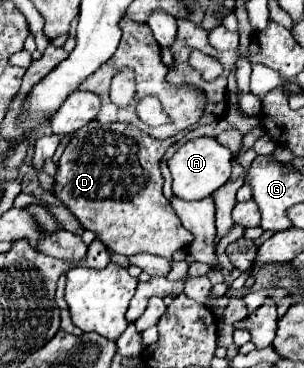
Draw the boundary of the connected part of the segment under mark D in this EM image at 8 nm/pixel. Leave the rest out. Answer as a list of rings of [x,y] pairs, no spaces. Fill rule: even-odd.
[[[91,121],[87,123],[83,129],[79,129],[79,133],[73,135],[73,139],[69,141],[61,161],[59,161],[59,171],[55,175],[55,183],[53,183],[53,195],[65,203],[65,207],[71,209],[71,213],[81,221],[81,225],[93,233],[97,233],[97,237],[115,253],[121,253],[125,257],[129,255],[137,255],[137,253],[151,253],[151,255],[159,255],[165,257],[172,263],[170,280],[183,280],[184,293],[193,298],[199,304],[215,311],[215,317],[221,319],[223,317],[223,309],[227,307],[227,297],[223,295],[221,299],[208,301],[212,284],[208,277],[202,277],[202,282],[198,282],[198,277],[187,277],[189,264],[186,261],[175,261],[173,253],[191,245],[193,235],[181,225],[181,221],[175,217],[175,211],[171,209],[169,201],[165,199],[161,187],[163,187],[163,177],[159,171],[159,161],[165,155],[165,151],[169,149],[171,139],[153,139],[149,135],[145,135],[143,131],[135,129],[133,125],[127,123],[99,123],[99,121]]]

